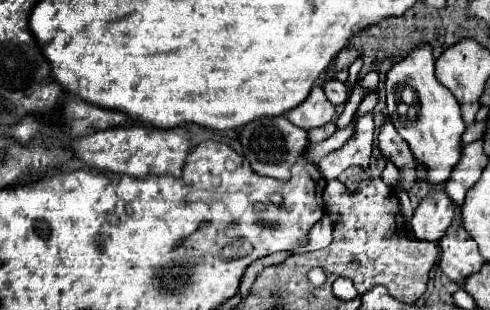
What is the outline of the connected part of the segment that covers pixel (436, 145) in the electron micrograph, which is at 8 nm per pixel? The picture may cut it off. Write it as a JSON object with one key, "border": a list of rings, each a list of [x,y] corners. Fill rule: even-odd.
{"border":[[[428,45],[418,47],[392,67],[386,77],[386,93],[392,125],[410,145],[416,163],[426,169],[422,179],[430,185],[444,185],[462,157],[462,133],[466,131],[466,125],[456,97],[452,97],[452,93],[434,77],[434,57]]]}

